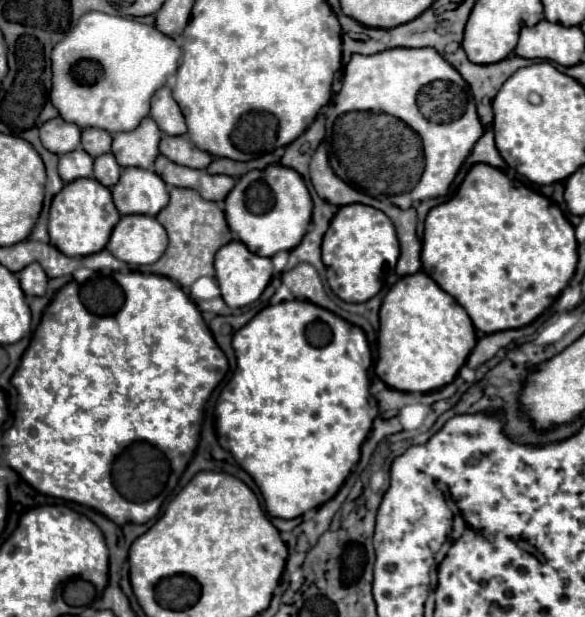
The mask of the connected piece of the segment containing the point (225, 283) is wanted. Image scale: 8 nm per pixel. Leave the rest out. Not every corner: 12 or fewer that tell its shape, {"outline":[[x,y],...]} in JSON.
{"outline":[[233,240],[217,250],[221,298],[241,308],[273,276],[269,258]]}

